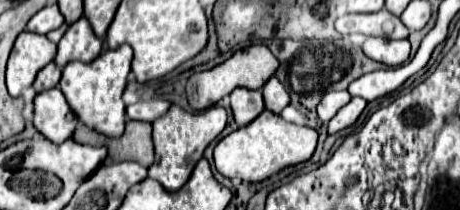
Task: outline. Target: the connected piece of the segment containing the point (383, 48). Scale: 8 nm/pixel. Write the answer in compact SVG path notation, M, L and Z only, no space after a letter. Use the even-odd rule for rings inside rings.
M367 38L363 52L385 66L399 66L409 58L409 40L389 40L389 38Z

